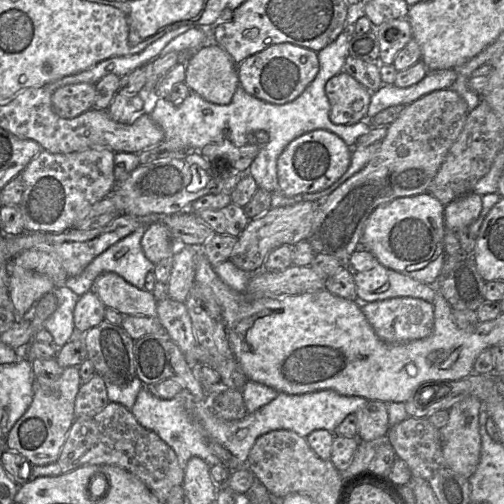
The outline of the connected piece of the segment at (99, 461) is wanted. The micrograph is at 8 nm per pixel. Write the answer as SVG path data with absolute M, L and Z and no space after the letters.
M109 402L103 409L76 417L57 460L62 473L85 465L114 465L139 478L163 503L171 489L181 485L184 470L173 449L155 432L142 427L131 411L123 405Z

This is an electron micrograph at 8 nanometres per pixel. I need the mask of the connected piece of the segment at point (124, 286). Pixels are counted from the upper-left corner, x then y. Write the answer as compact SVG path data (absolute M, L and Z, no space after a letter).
M114 272L99 275L91 290L106 308L112 308L123 316L157 316L157 300L152 292L129 284Z

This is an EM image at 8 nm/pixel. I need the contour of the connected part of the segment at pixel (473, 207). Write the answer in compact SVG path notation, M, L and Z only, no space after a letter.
M471 192L445 206L444 219L448 230L469 227L480 215L482 196Z

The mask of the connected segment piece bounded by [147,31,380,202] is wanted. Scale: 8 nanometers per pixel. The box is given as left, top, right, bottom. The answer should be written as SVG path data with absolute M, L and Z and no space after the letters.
M343 31L335 41L317 52L319 70L314 80L293 101L285 104L272 104L255 98L244 91L239 85L231 103L218 105L211 103L198 94L190 92L180 105L172 104L167 98L154 98L149 101L147 112L151 119L162 129L163 142L168 143L168 149L184 153L198 152L205 145L230 142L237 147L247 144L247 135L255 131L265 131L269 141L259 145L260 150L247 174L252 176L258 188L269 192L279 189L277 177L277 160L285 147L299 136L314 130L327 130L339 136L347 146L353 148L351 162L347 171L330 187L314 193L298 195L301 201L322 202L347 179L359 172L375 155L380 142L367 147L354 147L360 136L367 134L371 125L369 121L361 120L353 125L337 125L329 118L330 104L325 93L325 85L329 79L343 71L348 54L348 35Z

